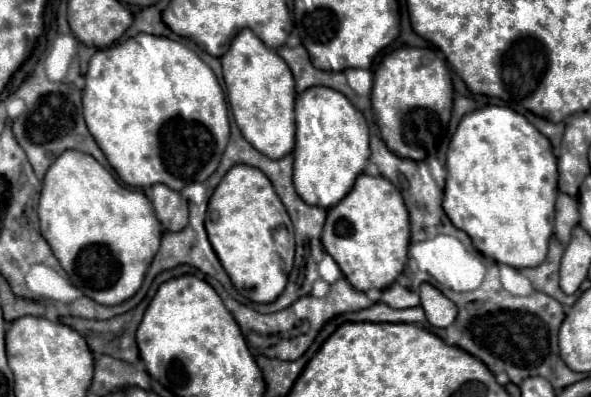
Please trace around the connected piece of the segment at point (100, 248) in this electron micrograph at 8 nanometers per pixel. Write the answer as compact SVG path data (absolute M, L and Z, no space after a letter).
M65 150L47 170L43 178L43 190L39 198L39 222L41 234L51 246L55 258L71 278L71 282L91 300L115 306L129 300L143 284L145 272L159 250L159 240L163 234L161 222L155 218L155 208L141 190L121 186L111 172L107 172L93 156Z

